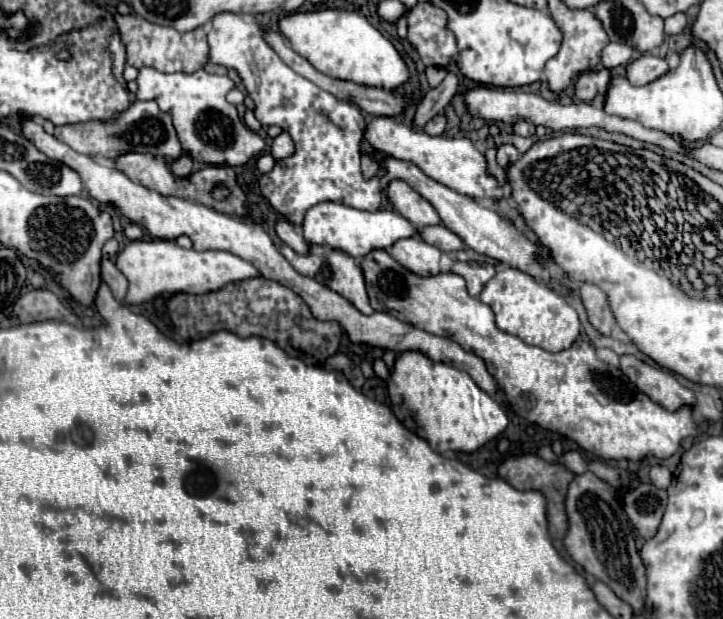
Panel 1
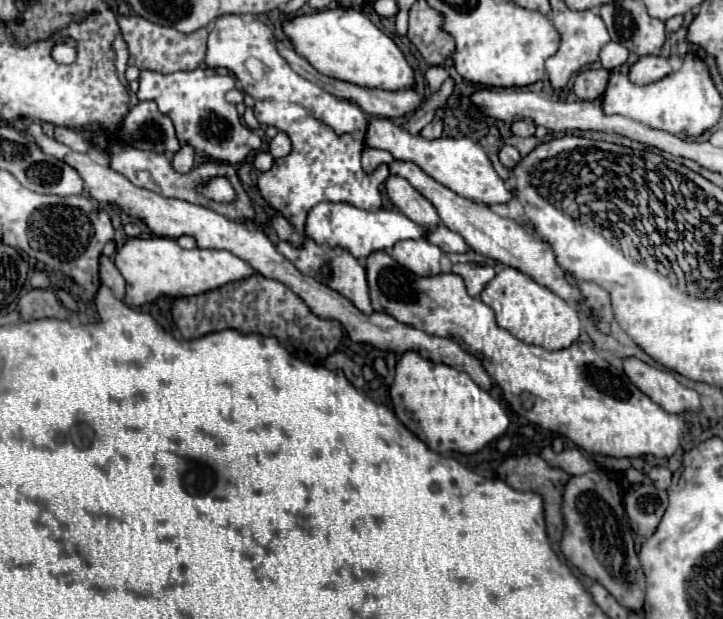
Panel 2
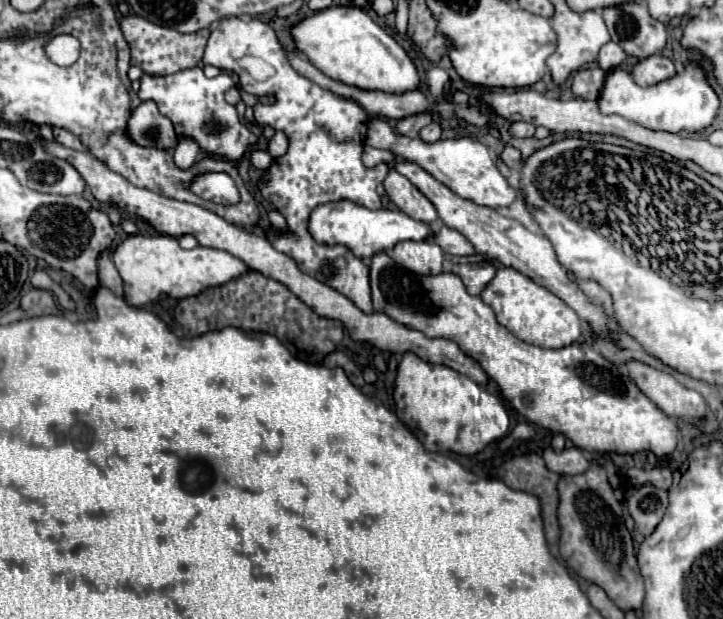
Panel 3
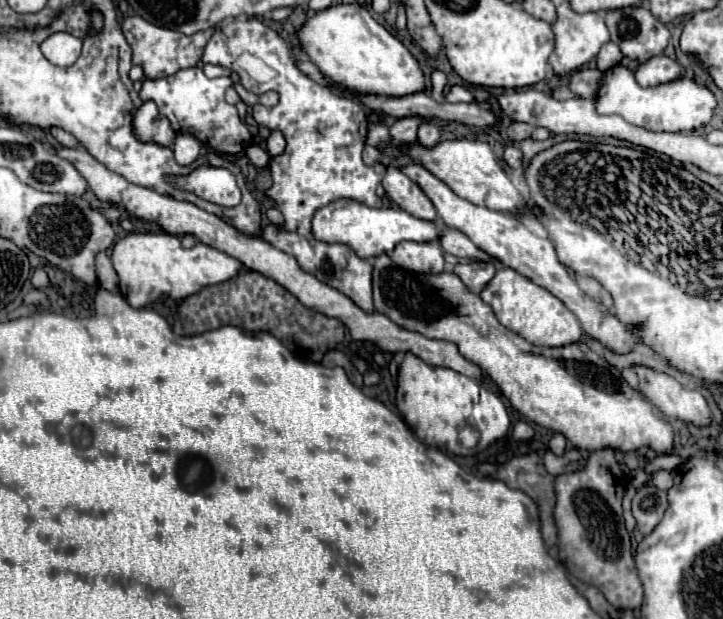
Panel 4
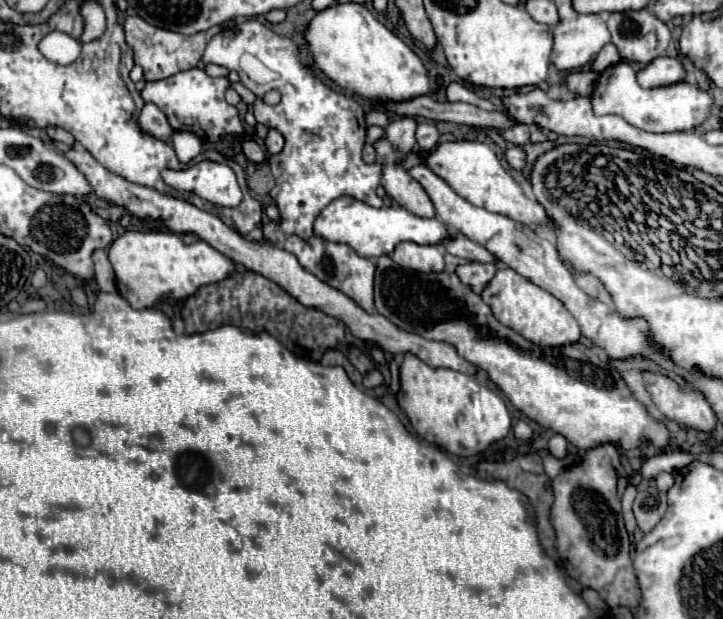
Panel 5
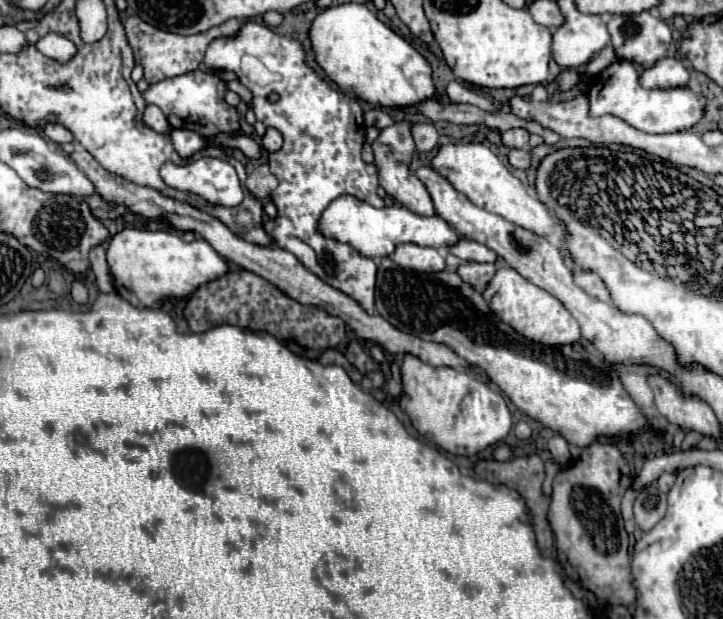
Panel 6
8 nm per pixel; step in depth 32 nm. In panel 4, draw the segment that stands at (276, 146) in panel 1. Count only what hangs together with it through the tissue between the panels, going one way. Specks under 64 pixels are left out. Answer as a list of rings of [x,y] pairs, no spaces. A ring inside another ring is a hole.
[[[272,130],[272,132],[270,132],[270,136],[268,136],[268,140],[266,140],[268,154],[270,154],[270,156],[278,156],[280,152],[284,152],[284,144],[286,144],[286,140],[284,140],[282,132]]]

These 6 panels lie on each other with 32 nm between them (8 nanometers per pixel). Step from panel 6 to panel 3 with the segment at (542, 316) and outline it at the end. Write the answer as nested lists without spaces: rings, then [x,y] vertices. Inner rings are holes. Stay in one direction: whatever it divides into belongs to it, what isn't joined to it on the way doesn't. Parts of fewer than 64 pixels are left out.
[[[500,268],[484,288],[480,298],[496,312],[496,318],[504,328],[508,328],[528,344],[542,348],[562,348],[576,342],[582,334],[580,318],[576,316],[576,312],[572,312],[572,308],[568,308],[550,290],[534,284],[528,276],[516,272],[514,268]]]

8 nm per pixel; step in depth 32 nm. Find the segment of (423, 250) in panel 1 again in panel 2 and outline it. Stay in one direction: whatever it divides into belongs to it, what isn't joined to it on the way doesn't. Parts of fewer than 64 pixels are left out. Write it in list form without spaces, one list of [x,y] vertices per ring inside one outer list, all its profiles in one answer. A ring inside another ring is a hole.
[[[402,240],[390,250],[390,256],[418,276],[440,274],[442,250],[428,240]]]

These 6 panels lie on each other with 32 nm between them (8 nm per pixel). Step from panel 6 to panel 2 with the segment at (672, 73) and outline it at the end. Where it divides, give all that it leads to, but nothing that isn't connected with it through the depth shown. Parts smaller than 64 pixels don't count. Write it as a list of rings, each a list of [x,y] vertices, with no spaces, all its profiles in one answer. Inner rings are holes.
[[[644,56],[636,64],[630,66],[628,76],[630,76],[630,80],[636,86],[648,86],[652,82],[658,82],[658,80],[666,78],[672,72],[674,70],[672,70],[668,58],[662,58],[662,56]]]

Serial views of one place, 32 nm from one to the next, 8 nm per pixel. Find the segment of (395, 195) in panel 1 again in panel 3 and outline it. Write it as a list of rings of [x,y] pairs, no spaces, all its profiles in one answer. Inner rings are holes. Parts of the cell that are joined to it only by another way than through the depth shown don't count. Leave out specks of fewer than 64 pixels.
[[[390,168],[386,180],[382,182],[386,188],[386,194],[390,200],[402,210],[408,212],[408,216],[416,216],[416,220],[428,220],[428,224],[434,224],[438,220],[436,208],[432,202],[400,172]]]

